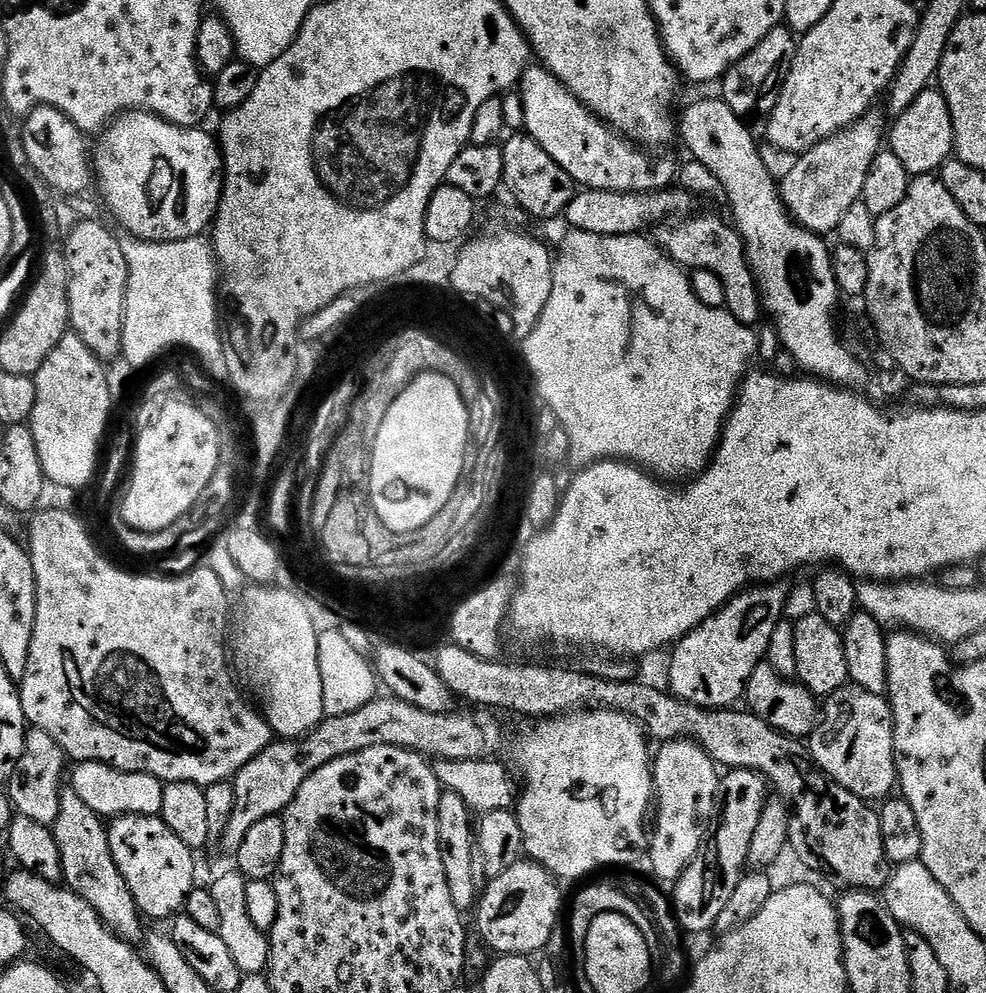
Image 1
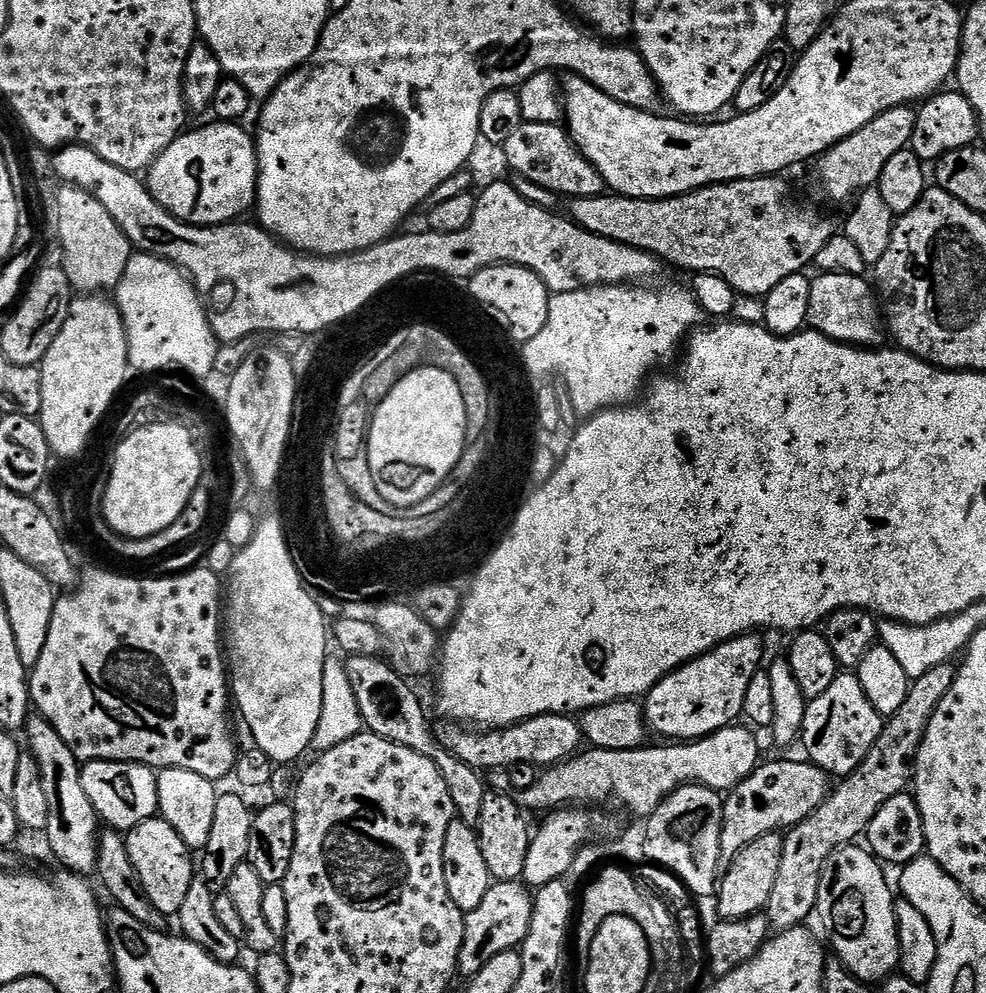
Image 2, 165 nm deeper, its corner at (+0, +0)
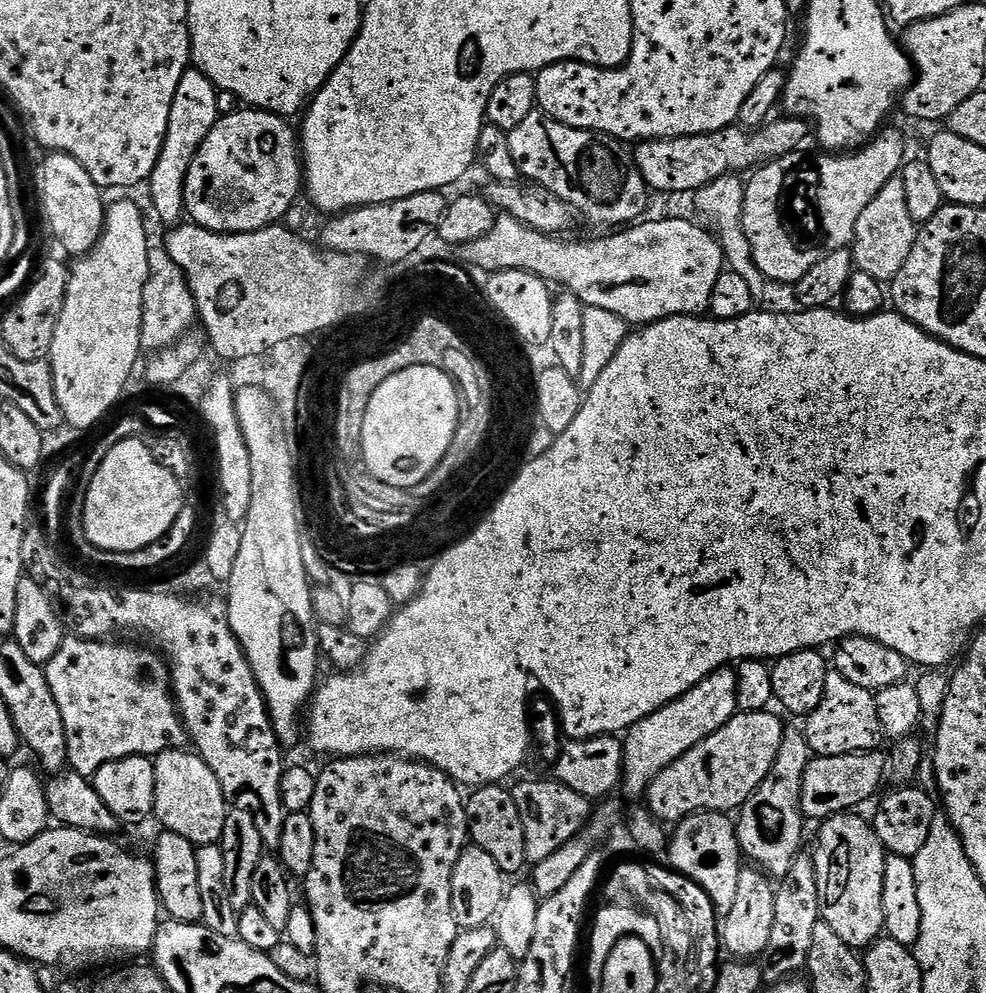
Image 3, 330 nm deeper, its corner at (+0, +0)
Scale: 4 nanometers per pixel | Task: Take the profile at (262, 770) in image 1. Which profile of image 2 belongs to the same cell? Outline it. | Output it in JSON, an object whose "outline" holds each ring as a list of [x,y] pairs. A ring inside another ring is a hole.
{"outline":[[[559,712],[535,716],[523,720],[520,724],[512,724],[509,728],[495,730],[473,730],[456,722],[448,722],[445,725],[445,728],[439,729],[438,732],[439,741],[444,749],[477,770],[512,768],[515,764],[551,766],[577,755],[582,748],[579,723],[571,715]]]}

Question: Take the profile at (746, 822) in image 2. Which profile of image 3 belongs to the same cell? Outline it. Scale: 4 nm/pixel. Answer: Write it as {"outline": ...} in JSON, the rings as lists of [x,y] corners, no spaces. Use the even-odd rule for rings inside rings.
{"outline":[[[875,751],[855,752],[845,756],[816,756],[806,766],[804,785],[800,790],[800,812],[805,821],[823,822],[831,816],[856,810],[876,792],[880,784],[880,775],[886,772],[883,763],[876,764]]]}

